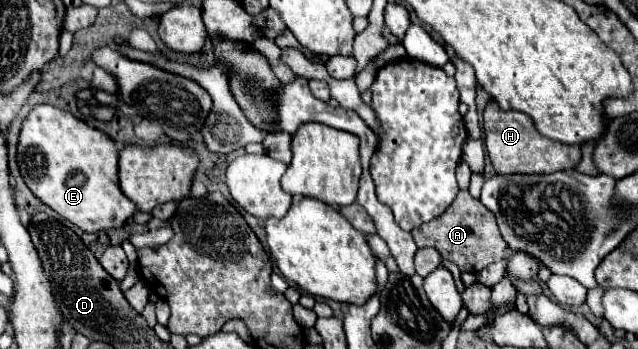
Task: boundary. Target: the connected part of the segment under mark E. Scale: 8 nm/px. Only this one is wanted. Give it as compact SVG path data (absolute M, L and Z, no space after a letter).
M47 104L31 110L23 122L17 146L19 170L29 190L83 232L121 228L137 212L137 206L121 194L117 182L117 154L115 142L105 132Z

